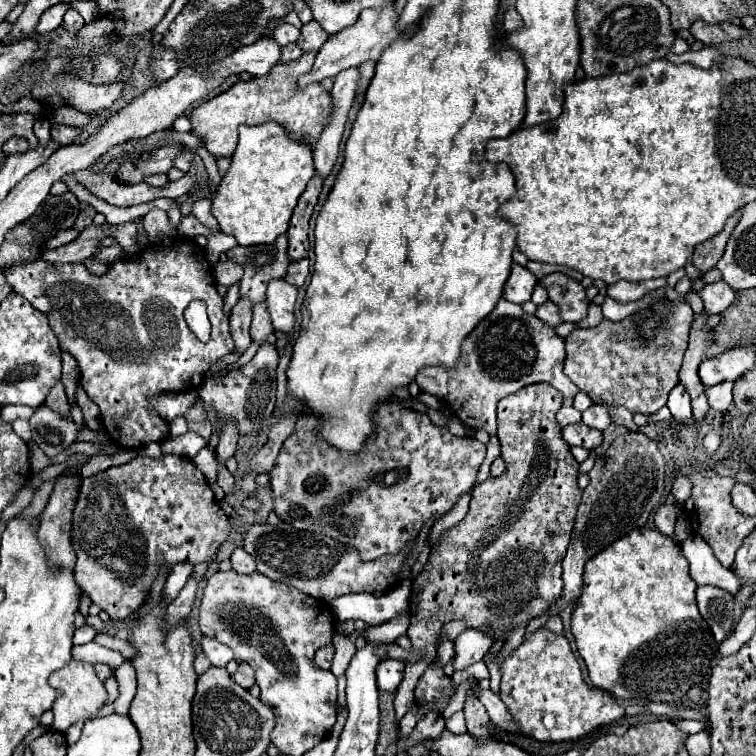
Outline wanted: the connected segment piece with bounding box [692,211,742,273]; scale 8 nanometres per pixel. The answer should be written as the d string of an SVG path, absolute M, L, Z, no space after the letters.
M736 211L732 217L728 217L724 229L722 229L718 235L714 235L712 239L708 239L708 241L704 241L704 243L700 243L700 245L696 247L696 251L694 251L694 255L692 255L692 263L694 263L702 273L710 271L710 269L720 261L720 257L724 255L728 237L730 237L730 233L734 231L734 227L738 225L740 215L742 215L742 213Z

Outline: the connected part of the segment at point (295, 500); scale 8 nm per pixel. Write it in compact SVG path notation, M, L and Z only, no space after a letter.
M396 401L382 403L382 405L378 407L378 413L376 413L374 419L376 419L376 427L378 427L376 439L370 439L370 441L366 443L364 451L360 451L360 453L344 453L344 451L334 449L332 445L322 443L322 439L318 439L318 437L314 435L316 425L320 425L318 419L312 417L312 415L308 415L308 413L302 413L302 415L298 417L298 421L296 421L296 427L294 427L292 435L284 441L284 445L282 445L282 449L280 449L280 455L278 455L278 459L276 459L274 469L270 471L270 487L272 487L272 499L274 499L274 513L276 513L282 521L290 523L290 525L296 527L296 529L316 531L316 533L328 535L328 537L332 537L332 539L344 543L344 545L350 545L352 549L356 549L356 551L360 553L360 559L362 559L362 561L374 561L376 557L382 557L382 555L388 555L388 553L394 555L394 553L404 551L404 547L408 545L408 541L412 541L412 539L418 537L418 533L420 533L420 529L424 527L424 523L440 519L444 513L448 513L448 511L456 505L456 501L458 501L464 493L468 493L468 491L474 489L476 477L478 477L478 469L480 469L480 465L482 465L484 457L486 457L486 445L482 445L482 443L476 441L474 437L454 437L446 427L436 427L436 425L432 425L432 421L428 419L428 415L416 413L416 411L408 409L408 407L404 407L402 403L396 403Z

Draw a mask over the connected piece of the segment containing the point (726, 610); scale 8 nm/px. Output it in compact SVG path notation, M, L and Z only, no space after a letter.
M702 585L696 591L696 601L700 615L706 619L714 633L716 643L722 643L736 625L734 595L714 585Z

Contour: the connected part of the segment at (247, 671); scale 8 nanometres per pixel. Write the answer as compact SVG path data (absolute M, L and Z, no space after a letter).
M238 665L238 671L232 675L232 679L240 685L240 687L244 687L244 689L250 689L252 685L254 685L254 671L252 671L252 667L248 667L248 665Z

